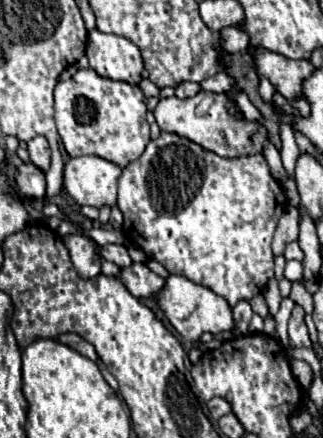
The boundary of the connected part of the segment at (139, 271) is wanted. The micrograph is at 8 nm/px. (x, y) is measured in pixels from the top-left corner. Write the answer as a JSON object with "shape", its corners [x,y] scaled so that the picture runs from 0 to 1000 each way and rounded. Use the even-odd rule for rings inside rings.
{"shape":[[[402,603],[402,612],[372,612],[365,639],[421,680],[464,680],[508,653],[508,635],[483,630],[452,603]]]}

